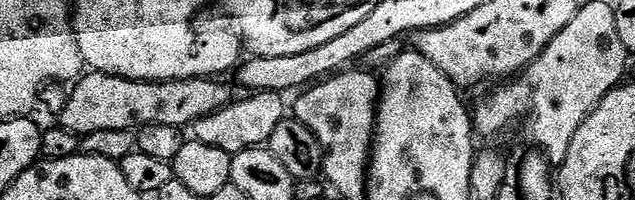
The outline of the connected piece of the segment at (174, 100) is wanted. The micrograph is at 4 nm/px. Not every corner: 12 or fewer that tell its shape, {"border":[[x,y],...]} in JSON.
{"border":[[86,73],[60,129],[192,127],[234,101],[224,81]]}

